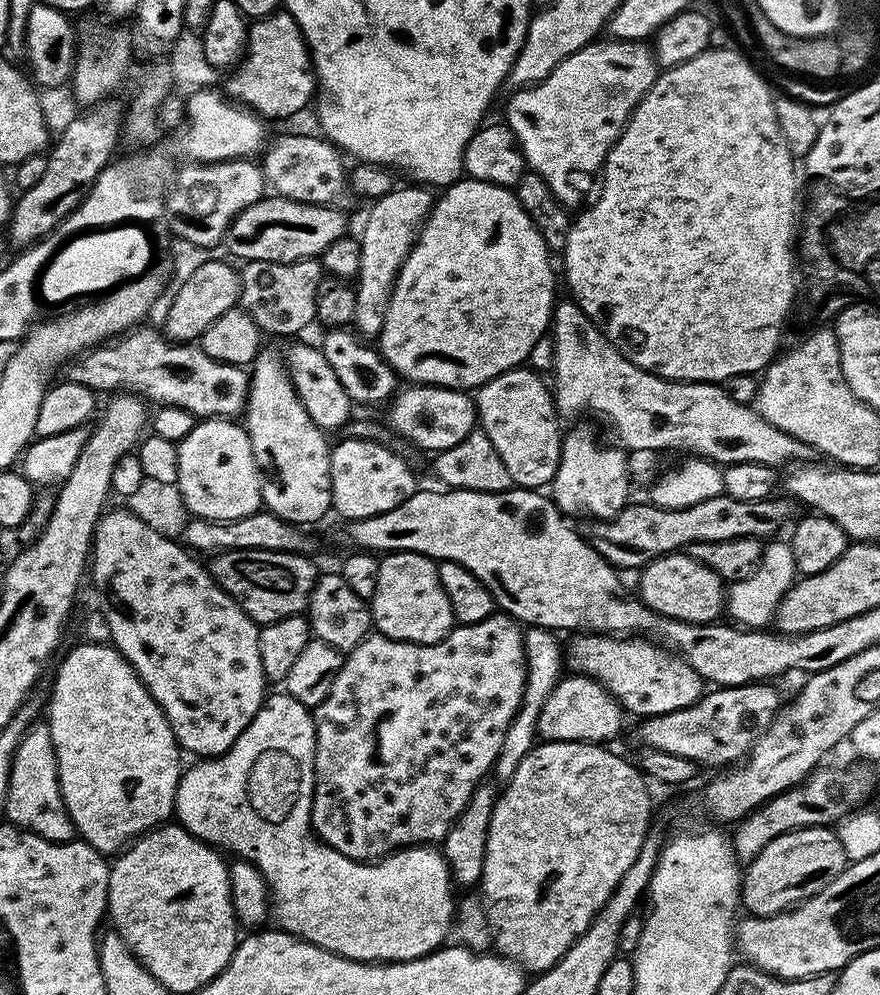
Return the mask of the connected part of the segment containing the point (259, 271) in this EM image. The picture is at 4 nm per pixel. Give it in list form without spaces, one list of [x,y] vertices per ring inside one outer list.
[[[319,259],[296,260],[292,264],[249,260],[239,269],[239,307],[254,318],[261,333],[272,336],[296,336],[316,320],[318,286],[326,273]]]

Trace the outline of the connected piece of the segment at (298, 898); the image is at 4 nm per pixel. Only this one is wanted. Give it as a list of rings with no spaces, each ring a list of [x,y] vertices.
[[[277,690],[265,699],[264,705],[254,714],[250,726],[238,734],[238,738],[221,756],[201,759],[193,768],[185,767],[180,774],[178,790],[176,791],[175,819],[190,834],[197,836],[206,844],[215,846],[225,853],[233,852],[233,857],[249,860],[256,869],[266,878],[271,899],[284,911],[284,916],[289,920],[286,924],[287,931],[293,936],[299,936],[301,940],[309,940],[319,948],[330,950],[339,956],[345,956],[351,960],[366,960],[369,962],[391,962],[393,960],[413,960],[419,956],[425,956],[436,951],[445,943],[444,940],[454,928],[454,900],[452,904],[452,888],[454,881],[452,871],[448,868],[448,862],[444,859],[443,851],[432,846],[417,846],[415,848],[399,848],[397,852],[391,852],[389,856],[381,856],[378,860],[361,862],[351,860],[338,850],[334,850],[329,844],[321,842],[312,831],[312,795],[314,794],[314,754],[316,753],[316,731],[314,730],[314,718],[312,709],[302,706],[298,698],[294,698],[288,692]]]

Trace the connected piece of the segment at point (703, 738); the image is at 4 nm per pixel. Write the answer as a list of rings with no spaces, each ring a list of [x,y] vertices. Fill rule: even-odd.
[[[757,682],[754,684],[739,684],[733,688],[713,687],[705,691],[699,701],[691,704],[689,708],[676,710],[670,714],[661,716],[650,716],[643,721],[640,728],[641,745],[657,748],[666,754],[678,754],[687,760],[693,760],[697,766],[709,764],[712,770],[724,770],[729,766],[736,766],[751,753],[756,739],[764,733],[782,707],[782,699],[772,689],[773,685],[768,682]]]

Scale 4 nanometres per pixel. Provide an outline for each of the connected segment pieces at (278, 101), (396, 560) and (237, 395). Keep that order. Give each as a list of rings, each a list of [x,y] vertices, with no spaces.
[[[277,10],[251,21],[244,54],[227,76],[227,95],[268,122],[298,115],[307,104],[309,107],[313,103],[318,91],[312,54],[298,22],[294,22],[286,10]]]
[[[390,552],[380,560],[378,586],[370,601],[375,631],[391,640],[437,644],[454,627],[450,598],[442,590],[437,561],[417,552]]]
[[[137,326],[121,335],[119,338],[113,338],[97,347],[89,348],[86,352],[81,352],[79,356],[75,357],[67,365],[66,373],[67,379],[78,382],[82,386],[91,388],[93,392],[97,394],[103,394],[103,392],[108,392],[107,394],[116,394],[121,390],[127,390],[141,398],[145,401],[153,402],[156,406],[166,406],[166,407],[180,407],[182,410],[189,411],[194,417],[197,418],[236,418],[243,413],[244,409],[248,407],[248,386],[250,383],[250,376],[247,371],[239,364],[227,364],[226,362],[218,362],[214,358],[210,358],[210,354],[206,354],[204,349],[197,346],[192,342],[169,342],[159,331],[156,332],[152,328],[144,328],[145,326]]]

